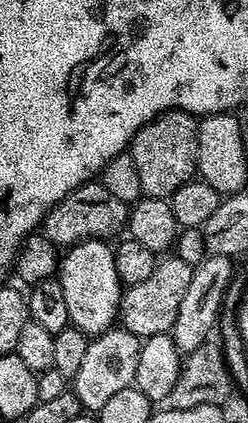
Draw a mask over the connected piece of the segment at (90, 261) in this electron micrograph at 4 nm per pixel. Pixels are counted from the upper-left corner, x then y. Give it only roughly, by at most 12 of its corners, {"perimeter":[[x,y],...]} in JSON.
{"perimeter":[[83,239],[56,278],[73,326],[115,326],[124,285],[114,247]]}

